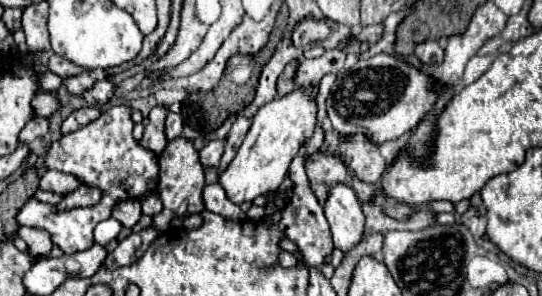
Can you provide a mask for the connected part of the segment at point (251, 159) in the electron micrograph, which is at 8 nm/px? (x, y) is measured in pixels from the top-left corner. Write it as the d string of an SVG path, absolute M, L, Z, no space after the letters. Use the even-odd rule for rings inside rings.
M318 86L294 88L286 96L278 96L264 104L252 118L252 126L230 166L220 174L220 184L234 204L250 202L256 196L272 194L284 180L290 160L298 154L300 146L312 138L318 114Z

